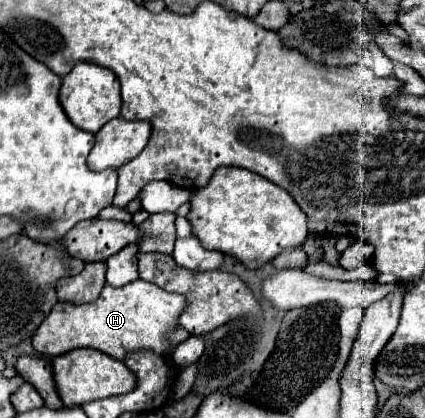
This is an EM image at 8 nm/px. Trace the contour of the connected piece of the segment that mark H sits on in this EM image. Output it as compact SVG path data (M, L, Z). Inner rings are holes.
M136 279L124 287L106 285L94 303L56 303L34 333L32 347L42 355L48 353L50 357L58 357L82 347L98 349L120 361L134 351L154 351L158 355L166 355L172 349L168 335L180 327L178 317L184 309L184 295L168 293L150 281Z

